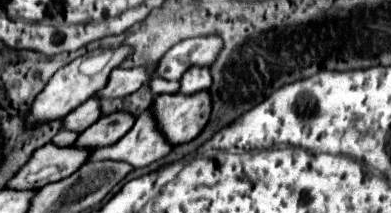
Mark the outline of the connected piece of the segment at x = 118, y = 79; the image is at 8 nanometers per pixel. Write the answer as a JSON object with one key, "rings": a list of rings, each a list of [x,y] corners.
{"rings":[[[114,69],[110,73],[110,79],[106,83],[106,87],[102,87],[94,97],[96,99],[122,99],[134,91],[138,91],[138,87],[142,83],[146,83],[146,79],[152,79],[154,71],[138,71],[138,69]]]}

